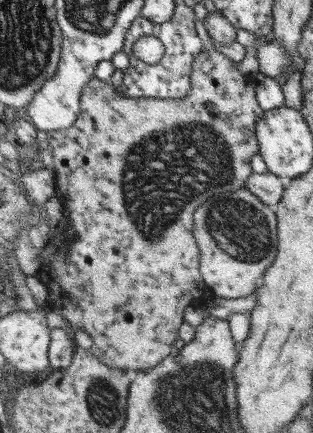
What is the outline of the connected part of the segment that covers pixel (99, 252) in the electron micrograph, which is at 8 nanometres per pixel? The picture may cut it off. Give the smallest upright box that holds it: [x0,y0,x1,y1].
[36,48,264,373]

